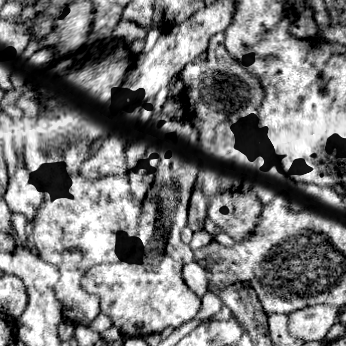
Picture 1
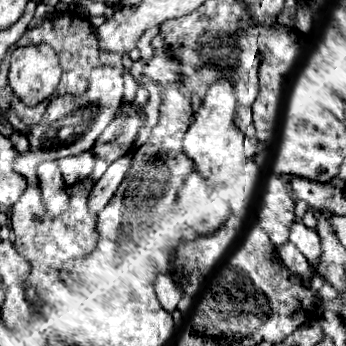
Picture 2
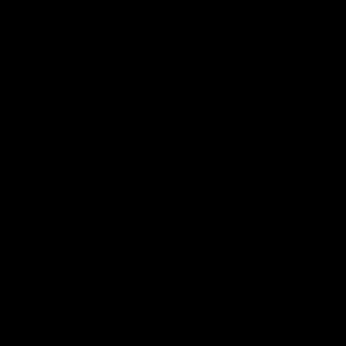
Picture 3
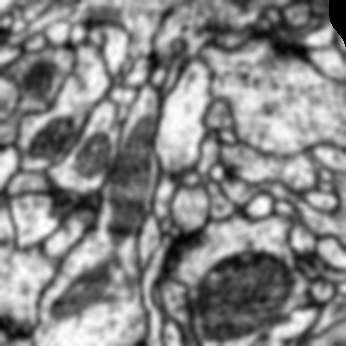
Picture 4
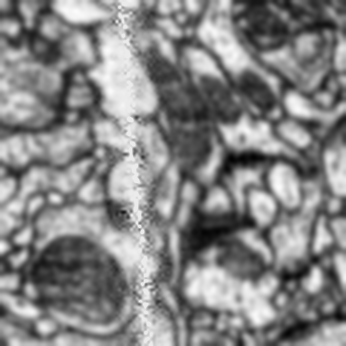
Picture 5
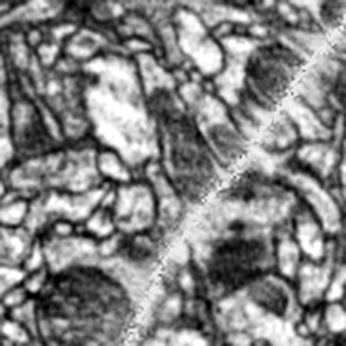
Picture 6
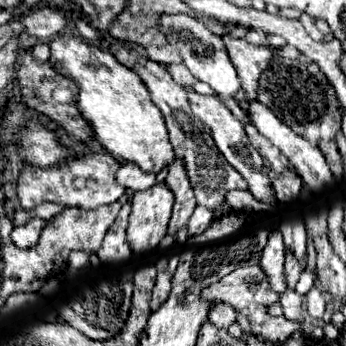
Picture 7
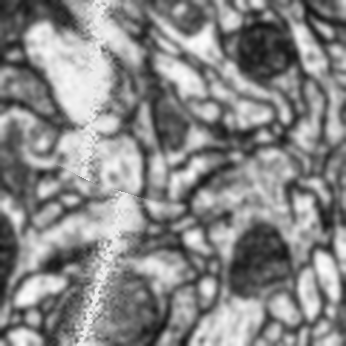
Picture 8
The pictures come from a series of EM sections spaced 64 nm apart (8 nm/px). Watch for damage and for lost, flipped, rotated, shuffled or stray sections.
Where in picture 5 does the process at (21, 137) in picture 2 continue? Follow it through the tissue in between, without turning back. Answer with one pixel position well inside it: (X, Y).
(284, 181)

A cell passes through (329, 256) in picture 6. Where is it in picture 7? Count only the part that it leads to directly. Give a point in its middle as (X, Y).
(293, 270)

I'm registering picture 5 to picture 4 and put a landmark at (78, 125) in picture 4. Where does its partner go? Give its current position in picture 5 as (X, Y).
(230, 74)

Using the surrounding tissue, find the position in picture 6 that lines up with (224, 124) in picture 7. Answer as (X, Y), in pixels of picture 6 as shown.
(204, 107)

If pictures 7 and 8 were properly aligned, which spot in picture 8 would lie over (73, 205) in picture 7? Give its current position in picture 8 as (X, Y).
(85, 197)

